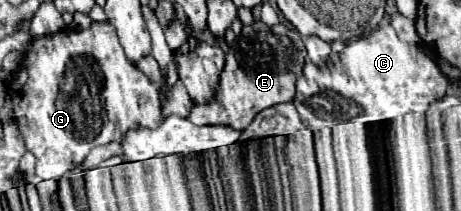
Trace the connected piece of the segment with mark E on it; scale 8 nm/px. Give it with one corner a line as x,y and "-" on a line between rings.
264,22
244,26
226,54
224,80
230,82
224,82
224,86
218,88
216,102
212,100
210,104
192,104
192,110
188,114
190,122
198,126
230,124
232,128
244,130
258,112
280,102
290,102
294,98
294,84
298,78
296,70
302,70
304,56
304,44
294,28
288,28
284,24
266,26

